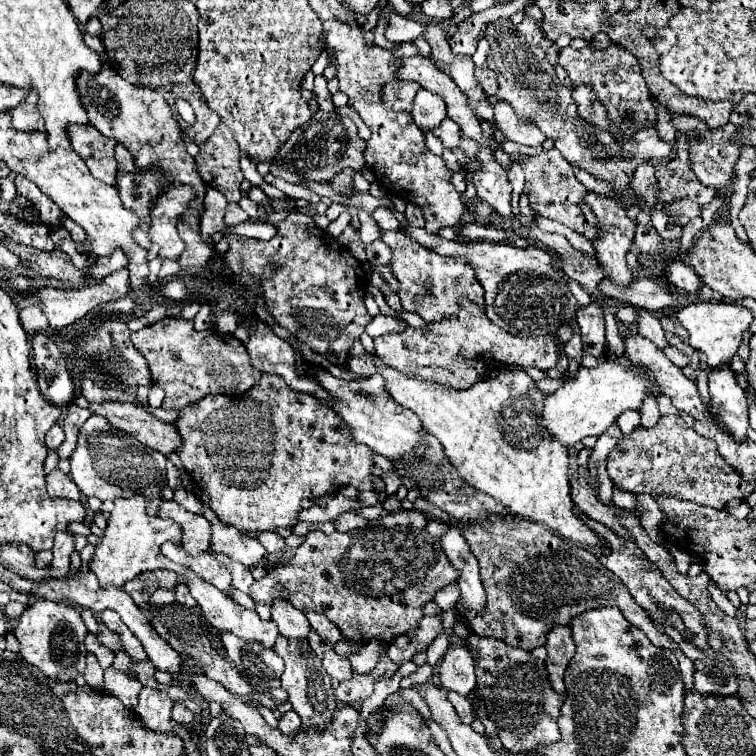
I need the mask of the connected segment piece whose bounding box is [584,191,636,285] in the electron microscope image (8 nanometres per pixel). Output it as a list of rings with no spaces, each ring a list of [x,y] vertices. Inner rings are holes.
[[[586,191],[584,201],[592,207],[592,211],[594,211],[594,215],[596,215],[596,221],[598,221],[598,223],[596,223],[596,227],[598,227],[598,237],[594,239],[594,249],[596,249],[596,257],[598,257],[600,265],[604,267],[604,271],[606,271],[606,275],[608,275],[608,279],[610,279],[612,283],[616,283],[616,285],[628,285],[628,283],[632,281],[632,273],[630,273],[630,269],[626,267],[626,259],[624,259],[624,257],[626,257],[626,253],[630,251],[630,245],[632,245],[632,239],[634,239],[636,223],[634,223],[632,219],[628,219],[626,209],[624,209],[620,203],[608,199],[608,197],[604,197],[604,195],[598,195],[598,193],[594,193],[594,191]]]

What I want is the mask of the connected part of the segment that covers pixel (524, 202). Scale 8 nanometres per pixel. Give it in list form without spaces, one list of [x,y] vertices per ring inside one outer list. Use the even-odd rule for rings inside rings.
[[[522,193],[519,201],[519,209],[522,214],[522,224],[525,225],[534,220],[534,211],[530,207],[527,193]]]

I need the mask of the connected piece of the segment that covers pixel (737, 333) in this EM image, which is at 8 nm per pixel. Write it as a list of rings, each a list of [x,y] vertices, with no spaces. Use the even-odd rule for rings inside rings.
[[[732,301],[692,303],[692,305],[676,311],[674,317],[680,319],[680,323],[688,329],[690,345],[708,357],[710,367],[718,367],[722,363],[728,363],[736,355],[736,351],[742,343],[742,335],[744,335],[744,331],[748,331],[748,327],[754,319],[750,309],[746,309],[738,303],[732,303]]]

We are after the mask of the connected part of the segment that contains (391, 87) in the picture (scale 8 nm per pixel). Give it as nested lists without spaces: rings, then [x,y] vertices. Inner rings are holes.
[[[392,79],[392,83],[384,85],[384,105],[390,107],[392,111],[410,111],[418,89],[420,89],[418,83]]]

